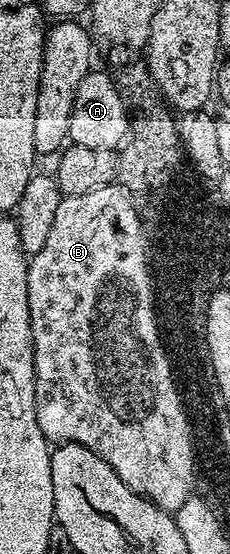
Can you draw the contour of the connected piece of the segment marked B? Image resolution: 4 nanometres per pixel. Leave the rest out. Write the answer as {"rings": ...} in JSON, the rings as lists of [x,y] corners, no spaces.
{"rings":[[[116,182],[109,183],[103,189],[91,189],[91,193],[83,193],[82,195],[66,195],[62,198],[59,210],[55,213],[55,225],[51,225],[51,233],[47,237],[46,244],[43,245],[43,249],[39,249],[39,253],[37,255],[34,255],[29,259],[27,297],[29,298],[29,316],[31,317],[31,329],[33,330],[33,364],[35,365],[35,381],[37,382],[35,405],[37,406],[39,429],[43,429],[43,433],[45,434],[46,439],[49,440],[50,444],[60,445],[63,443],[79,443],[87,449],[91,449],[100,459],[107,461],[107,463],[111,465],[111,469],[115,469],[115,473],[119,473],[119,481],[123,481],[123,485],[127,485],[137,495],[142,495],[144,499],[149,499],[155,505],[159,505],[164,511],[176,513],[180,507],[189,500],[186,496],[186,492],[189,491],[190,479],[192,478],[192,461],[196,459],[198,452],[195,450],[194,430],[191,426],[191,420],[185,412],[182,392],[179,390],[179,383],[175,378],[170,352],[167,350],[166,344],[163,342],[163,331],[159,326],[157,309],[155,306],[155,292],[149,284],[149,276],[151,273],[147,273],[145,268],[145,250],[143,250],[141,239],[141,235],[145,232],[145,230],[146,228],[143,226],[141,212],[138,211],[133,196]]]}

